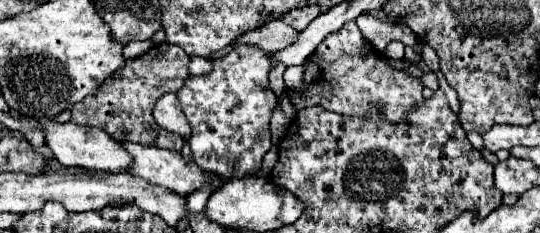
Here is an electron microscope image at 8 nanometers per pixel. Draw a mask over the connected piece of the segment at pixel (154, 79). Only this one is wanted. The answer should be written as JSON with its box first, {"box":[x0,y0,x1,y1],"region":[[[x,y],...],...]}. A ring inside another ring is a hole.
{"box":[72,44,188,146],"region":[[[156,44],[146,54],[126,60],[126,64],[116,70],[108,80],[104,80],[96,94],[86,96],[86,100],[80,100],[72,106],[72,122],[82,126],[96,126],[108,132],[114,140],[128,140],[152,146],[160,128],[156,120],[152,118],[154,100],[162,96],[164,92],[178,92],[182,84],[186,82],[188,74],[188,54],[182,52],[182,48],[174,44]]]}

